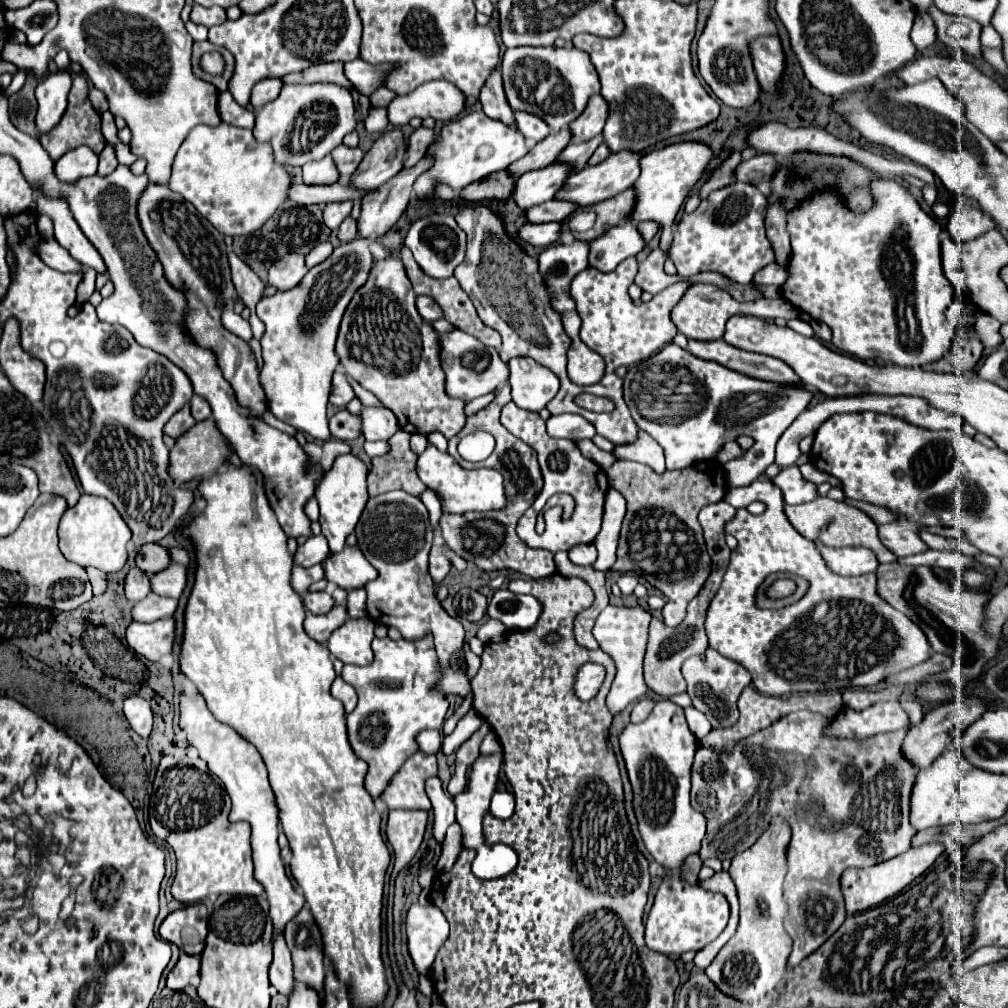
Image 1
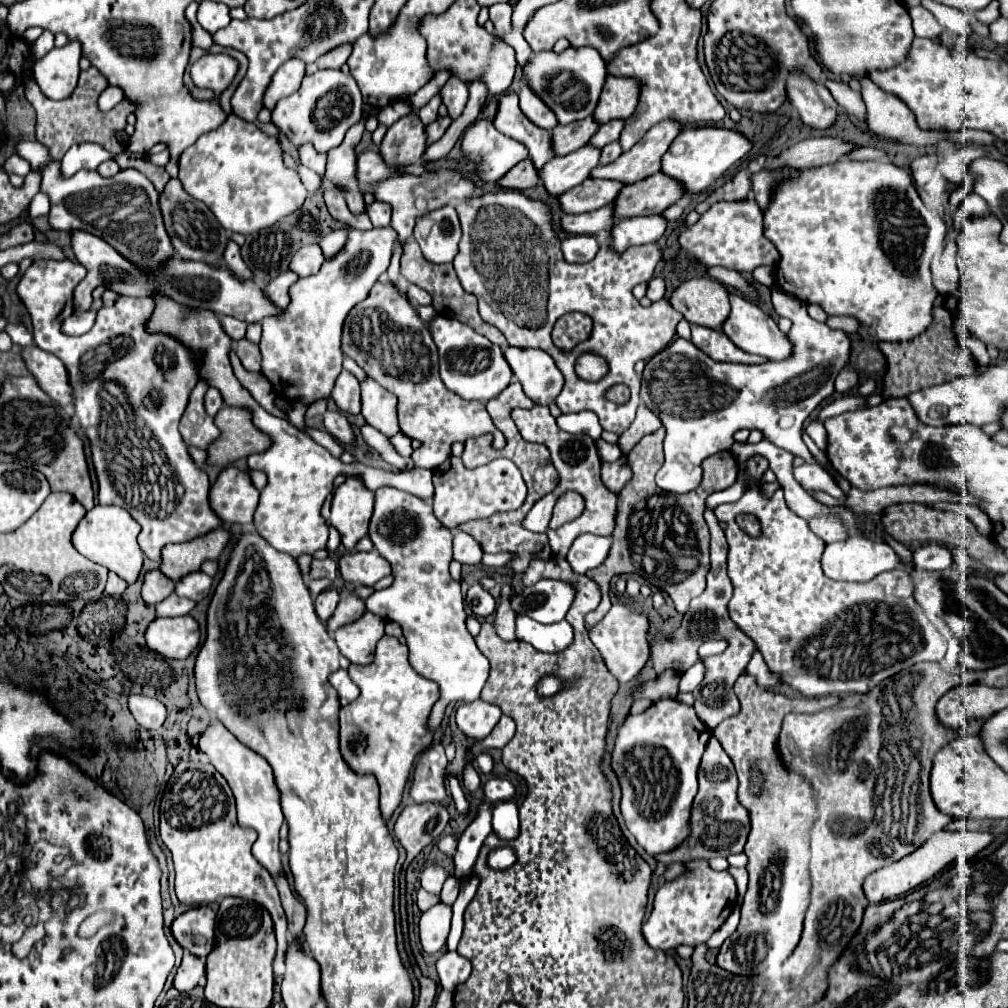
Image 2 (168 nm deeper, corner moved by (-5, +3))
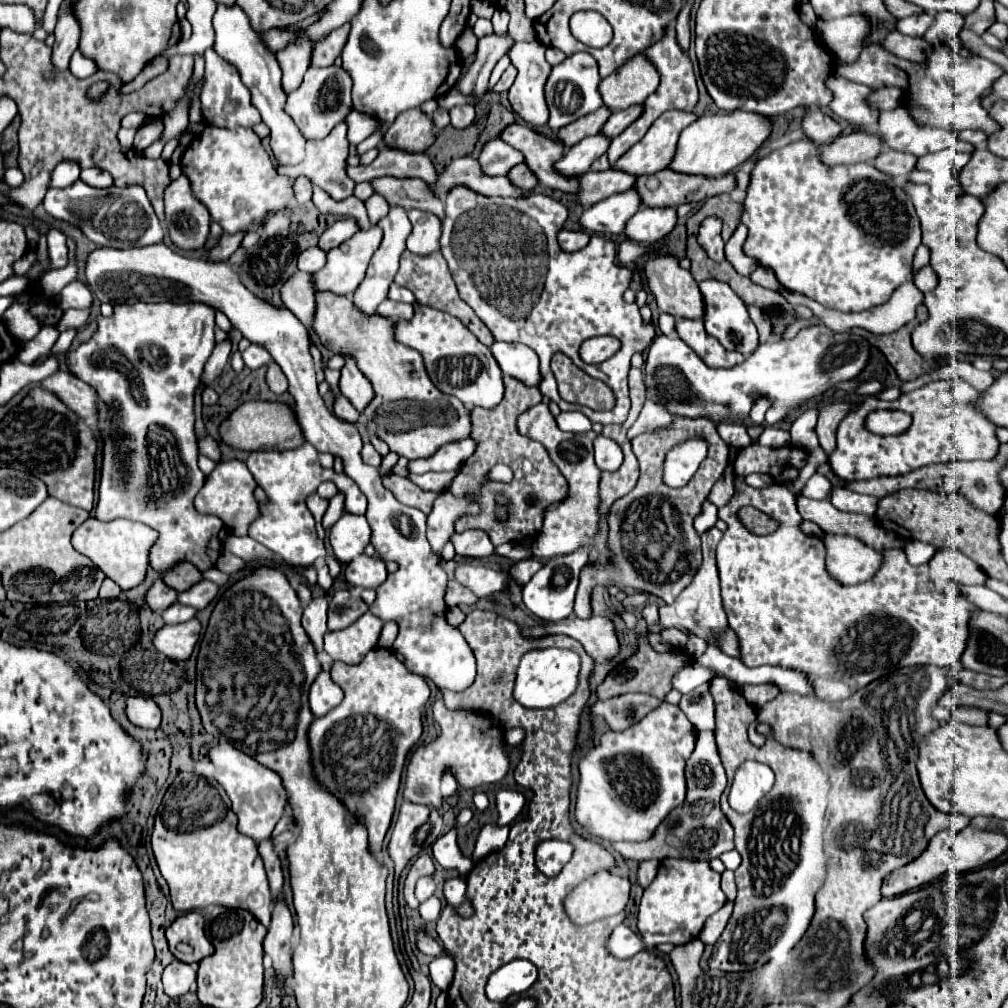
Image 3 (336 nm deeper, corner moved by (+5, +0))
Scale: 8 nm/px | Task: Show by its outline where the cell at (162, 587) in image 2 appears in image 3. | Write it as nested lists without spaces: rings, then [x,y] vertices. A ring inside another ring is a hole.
[[[157,580],[147,592],[147,604],[151,606],[151,610],[157,610],[157,612],[165,610],[175,600],[177,600],[177,592],[171,590],[163,580]]]

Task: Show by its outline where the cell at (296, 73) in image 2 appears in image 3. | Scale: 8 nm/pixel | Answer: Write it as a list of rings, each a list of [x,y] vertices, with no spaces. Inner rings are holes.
[[[295,38],[291,46],[285,46],[283,50],[279,50],[277,60],[283,70],[283,90],[287,94],[301,86],[303,76],[311,62],[311,52],[313,52],[313,46],[311,42],[307,42],[307,38],[303,40]]]

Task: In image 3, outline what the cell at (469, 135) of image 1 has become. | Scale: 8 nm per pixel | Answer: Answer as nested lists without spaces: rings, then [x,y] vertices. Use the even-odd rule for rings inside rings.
[[[491,140],[479,154],[481,168],[489,176],[507,174],[513,166],[521,164],[523,160],[525,160],[523,154],[503,140]]]

